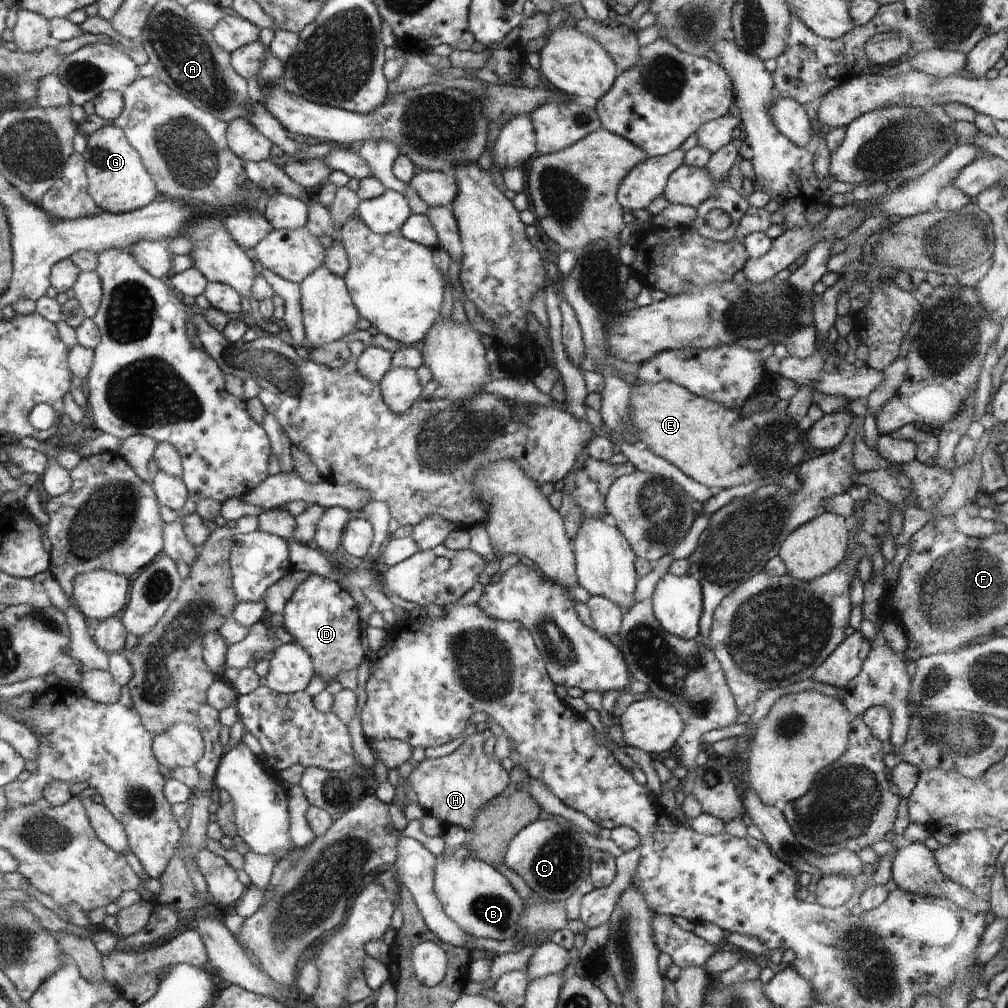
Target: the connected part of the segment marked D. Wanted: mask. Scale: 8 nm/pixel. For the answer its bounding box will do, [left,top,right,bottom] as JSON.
[283,573,364,684]

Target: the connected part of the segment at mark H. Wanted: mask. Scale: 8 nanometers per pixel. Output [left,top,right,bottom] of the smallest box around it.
[406,735,508,832]

